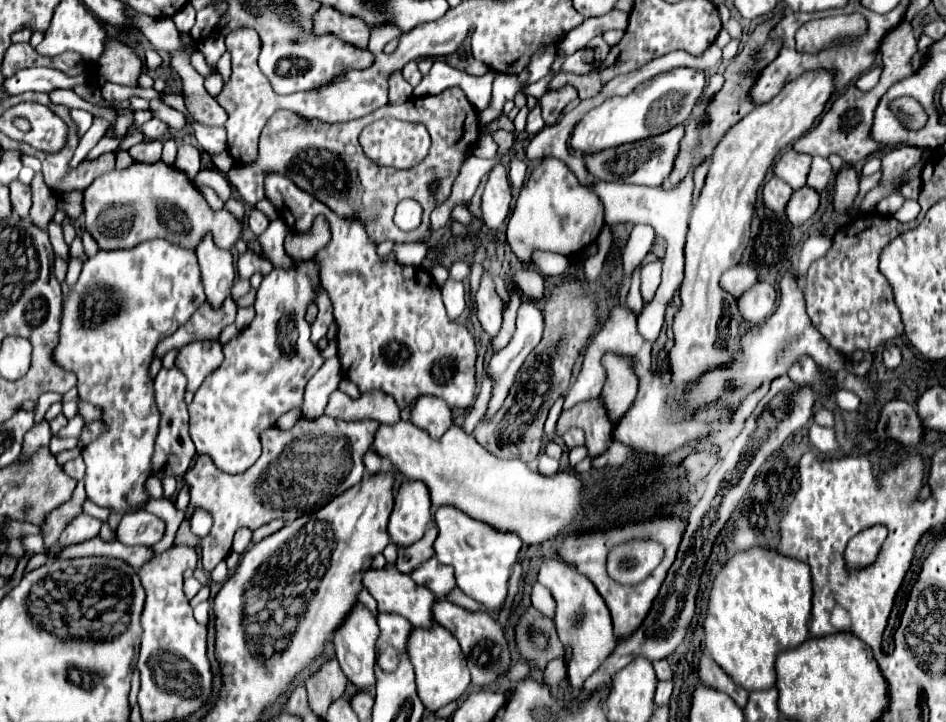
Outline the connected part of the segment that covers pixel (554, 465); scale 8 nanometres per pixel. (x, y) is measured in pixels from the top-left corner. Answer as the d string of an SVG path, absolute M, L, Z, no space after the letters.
M540 455L540 459L538 459L538 473L552 475L556 471L558 471L558 461L556 459L550 459L546 455Z

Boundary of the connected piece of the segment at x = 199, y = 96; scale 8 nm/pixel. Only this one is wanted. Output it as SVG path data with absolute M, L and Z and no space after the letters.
M182 53L172 57L172 69L178 73L182 81L182 97L186 109L192 115L192 121L206 127L224 127L226 121L224 109L216 105L214 97L208 95L208 91L204 89L204 79L194 71L188 59L182 57Z

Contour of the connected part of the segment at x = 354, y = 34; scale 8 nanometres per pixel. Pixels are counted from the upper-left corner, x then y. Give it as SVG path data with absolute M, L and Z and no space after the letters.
M322 5L316 11L316 17L312 17L312 35L340 37L342 41L348 41L358 49L366 49L370 39L370 27L362 17L352 17L340 13L330 5Z

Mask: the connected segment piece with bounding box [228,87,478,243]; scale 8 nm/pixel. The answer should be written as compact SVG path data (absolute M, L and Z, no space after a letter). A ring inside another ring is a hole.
M448 87L438 95L430 97L412 97L406 105L406 117L410 121L424 123L431 137L430 151L420 165L412 169L394 169L382 167L370 161L358 143L360 131L374 121L374 117L394 115L398 111L390 111L388 107L378 109L366 117L344 123L324 123L318 119L306 119L292 111L274 113L266 127L262 129L258 143L258 157L250 163L236 163L228 173L240 197L256 205L264 199L264 177L268 173L280 173L292 179L300 189L312 193L318 201L328 205L336 215L342 217L360 217L368 223L370 237L380 241L426 241L430 233L430 213L432 209L446 201L452 191L452 183L458 175L462 157L466 149L472 149L478 139L478 115L462 89ZM430 181L436 183L436 191L430 191ZM402 199L416 199L422 207L422 223L414 231L400 231L394 225L394 209Z

